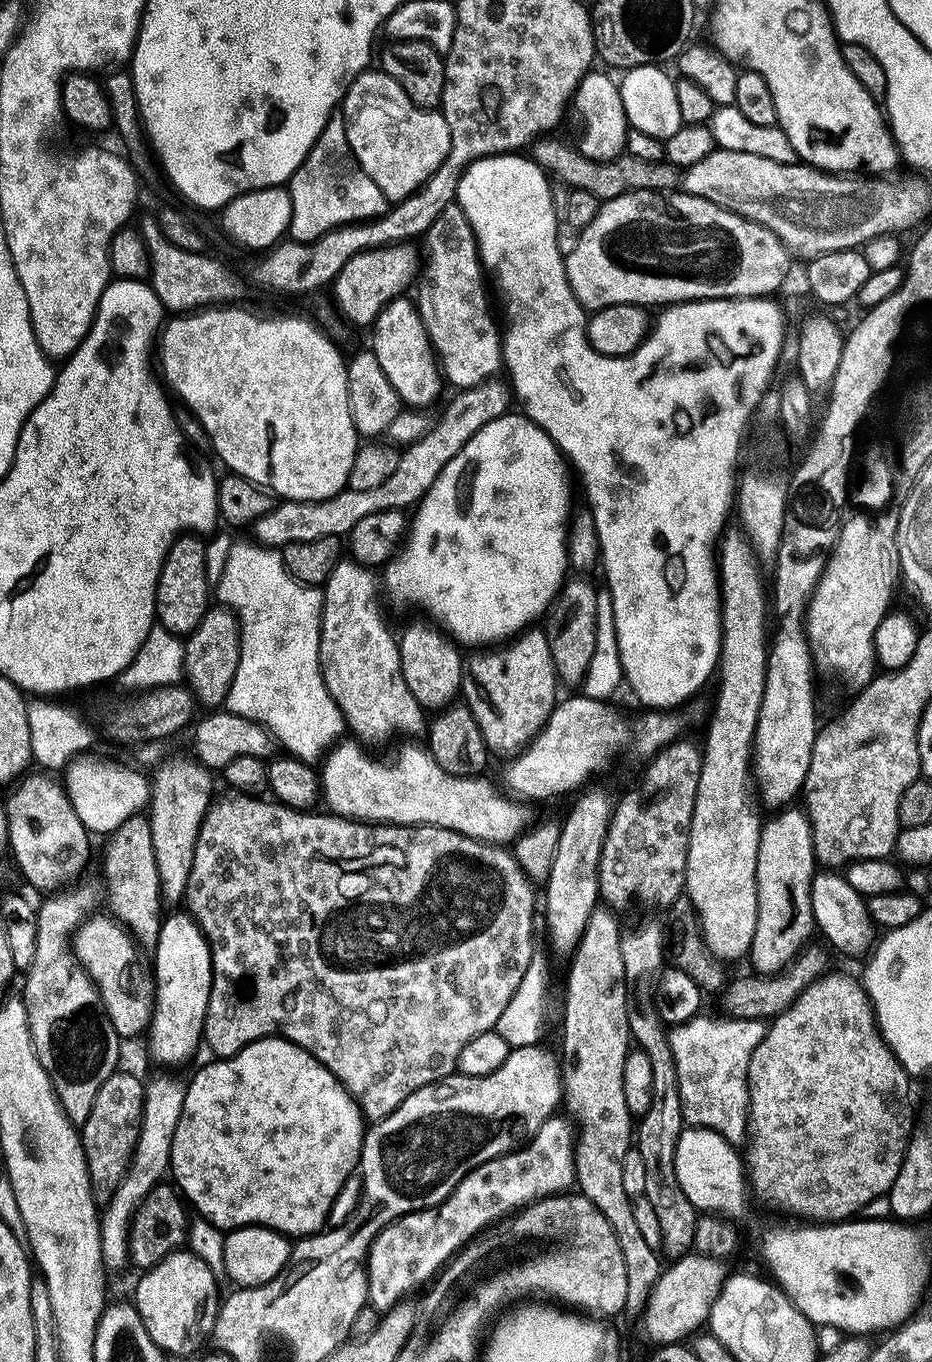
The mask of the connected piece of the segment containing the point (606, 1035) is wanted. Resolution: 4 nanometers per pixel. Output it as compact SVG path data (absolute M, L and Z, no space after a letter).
M607 906L596 907L586 926L586 934L582 934L582 942L570 957L568 993L564 996L563 1103L566 1108L568 1104L567 1115L578 1129L576 1183L583 1196L606 1216L617 1235L626 1262L627 1311L640 1314L648 1307L654 1286L658 1286L662 1263L661 1253L652 1249L632 1209L634 1200L626 1194L622 1179L624 1159L634 1148L634 1117L630 1106L626 1106L622 1079L634 1041L628 1009L630 989L626 962L622 962L622 927L615 916L613 909Z

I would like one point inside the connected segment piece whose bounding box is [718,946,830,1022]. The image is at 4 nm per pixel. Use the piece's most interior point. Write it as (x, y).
(756, 997)

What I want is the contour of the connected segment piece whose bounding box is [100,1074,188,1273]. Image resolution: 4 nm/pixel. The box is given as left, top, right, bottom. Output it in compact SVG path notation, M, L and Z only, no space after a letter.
M162 1074L158 1080L148 1080L144 1093L144 1117L142 1130L138 1138L136 1153L132 1165L122 1186L118 1188L112 1200L103 1209L100 1218L100 1238L102 1240L102 1254L104 1266L109 1273L120 1272L129 1267L128 1251L130 1250L130 1230L132 1219L137 1210L146 1202L149 1194L160 1184L165 1183L172 1166L172 1151L174 1150L174 1134L178 1134L178 1122L182 1122L182 1110L186 1106L188 1084L185 1081L174 1080L173 1075Z

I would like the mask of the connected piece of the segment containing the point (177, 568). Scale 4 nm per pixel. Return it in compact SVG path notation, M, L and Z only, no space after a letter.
M185 534L173 548L168 551L164 569L156 591L156 618L159 627L179 638L192 635L198 626L202 626L202 618L206 618L214 592L208 589L208 548L201 537L196 534Z

